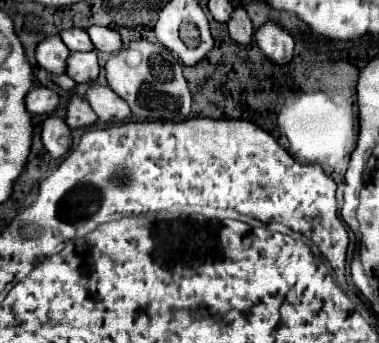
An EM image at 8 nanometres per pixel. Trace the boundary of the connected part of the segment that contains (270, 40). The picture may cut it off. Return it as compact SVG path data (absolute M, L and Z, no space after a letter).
M267 22L261 30L257 30L255 42L265 58L275 66L287 66L293 60L293 38L279 24Z

